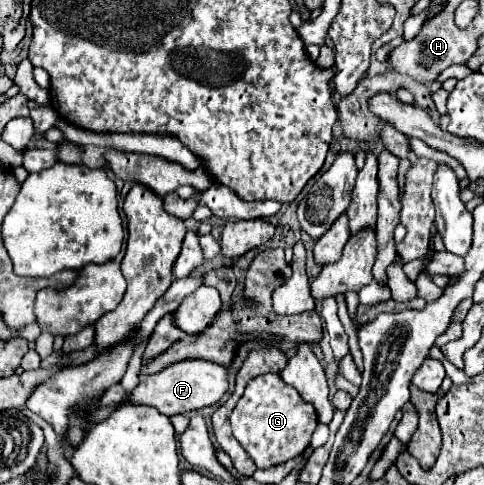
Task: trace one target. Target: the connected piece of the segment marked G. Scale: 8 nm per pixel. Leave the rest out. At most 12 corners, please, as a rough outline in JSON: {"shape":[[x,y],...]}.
{"shape":[[278,373],[252,379],[230,415],[258,469],[304,453],[316,411]]}

